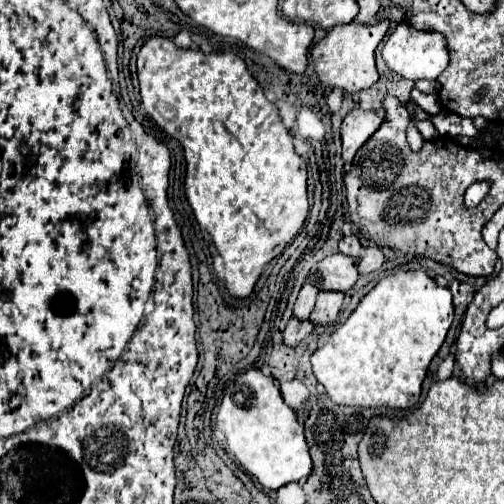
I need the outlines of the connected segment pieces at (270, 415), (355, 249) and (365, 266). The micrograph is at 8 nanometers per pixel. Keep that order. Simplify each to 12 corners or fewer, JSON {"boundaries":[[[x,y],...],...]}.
{"boundaries":[[[248,369],[216,425],[266,491],[312,471],[304,427],[274,379]],[[356,235],[340,239],[340,253],[360,257],[360,241]],[[368,247],[360,259],[362,275],[380,269],[384,253]]]}

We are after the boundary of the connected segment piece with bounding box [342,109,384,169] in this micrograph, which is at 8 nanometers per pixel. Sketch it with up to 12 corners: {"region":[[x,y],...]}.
{"region":[[354,109],[342,121],[342,159],[356,151],[384,123],[376,111]]}

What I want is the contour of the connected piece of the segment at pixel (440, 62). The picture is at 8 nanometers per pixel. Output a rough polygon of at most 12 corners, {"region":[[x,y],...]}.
{"region":[[408,21],[382,53],[398,75],[434,81],[448,65],[442,35]]}

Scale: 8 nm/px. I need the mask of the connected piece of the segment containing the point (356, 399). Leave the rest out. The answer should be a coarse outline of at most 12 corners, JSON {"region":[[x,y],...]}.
{"region":[[398,271],[312,357],[338,405],[408,409],[454,319]]}

